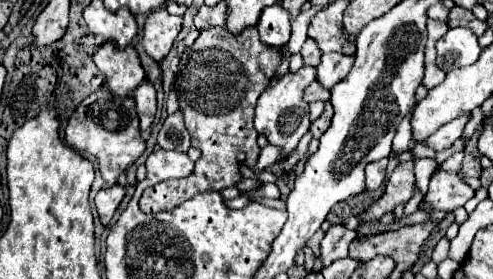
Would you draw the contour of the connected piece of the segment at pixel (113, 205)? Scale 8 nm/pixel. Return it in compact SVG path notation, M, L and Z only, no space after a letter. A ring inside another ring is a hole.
M112 185L108 189L100 189L96 195L96 209L100 215L100 221L104 225L108 225L120 205L120 201L124 199L124 187L122 185Z

